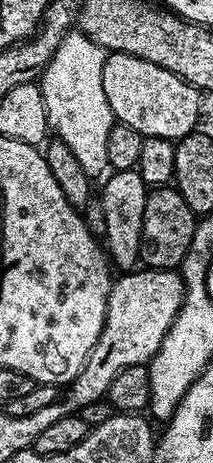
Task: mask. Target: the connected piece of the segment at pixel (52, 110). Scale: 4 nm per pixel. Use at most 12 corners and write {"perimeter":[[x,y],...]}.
{"perimeter":[[58,43],[38,78],[49,130],[93,179],[110,169],[106,51]]}

